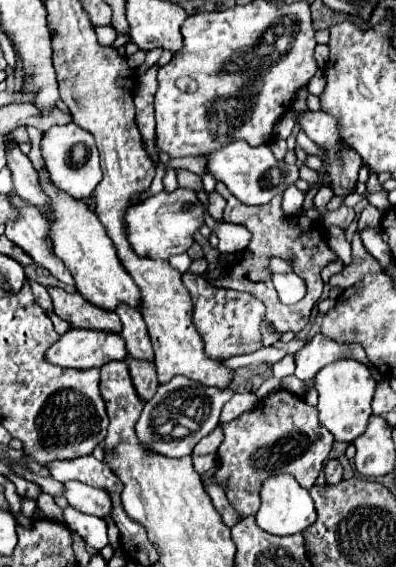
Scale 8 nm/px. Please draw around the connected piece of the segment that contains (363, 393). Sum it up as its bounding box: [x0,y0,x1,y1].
[314,359,376,443]

